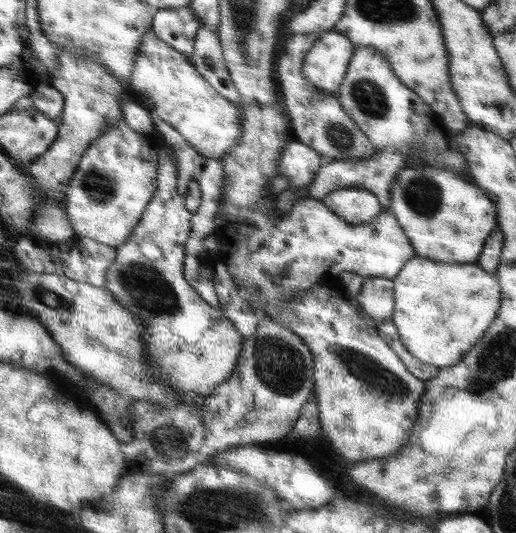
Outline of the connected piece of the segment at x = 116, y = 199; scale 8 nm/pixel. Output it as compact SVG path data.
M124 121L109 127L101 137L89 144L84 157L81 157L80 163L77 164L76 171L69 178L63 198L63 211L69 217L73 233L111 248L124 245L157 191L158 165L159 156L156 153L155 143L149 136L131 129Z

